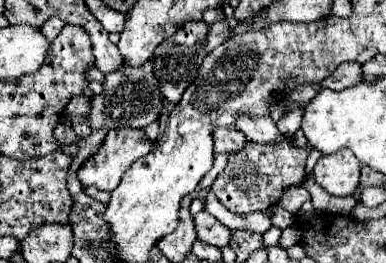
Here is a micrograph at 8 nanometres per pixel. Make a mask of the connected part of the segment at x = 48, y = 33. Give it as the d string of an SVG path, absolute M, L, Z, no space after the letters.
M52 17L50 21L46 21L44 25L42 25L42 33L44 33L44 37L48 37L48 41L54 41L56 39L56 35L62 31L62 27L64 27L66 23L62 21L62 19L58 19L58 17Z

